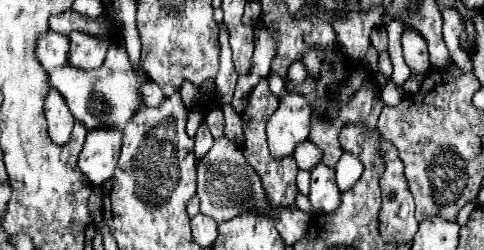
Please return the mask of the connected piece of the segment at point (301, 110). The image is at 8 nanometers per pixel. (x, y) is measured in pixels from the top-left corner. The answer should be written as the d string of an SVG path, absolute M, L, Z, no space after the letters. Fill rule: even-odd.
M283 94L279 108L267 122L267 142L271 154L281 160L291 156L295 146L305 142L311 132L311 106L301 94Z

